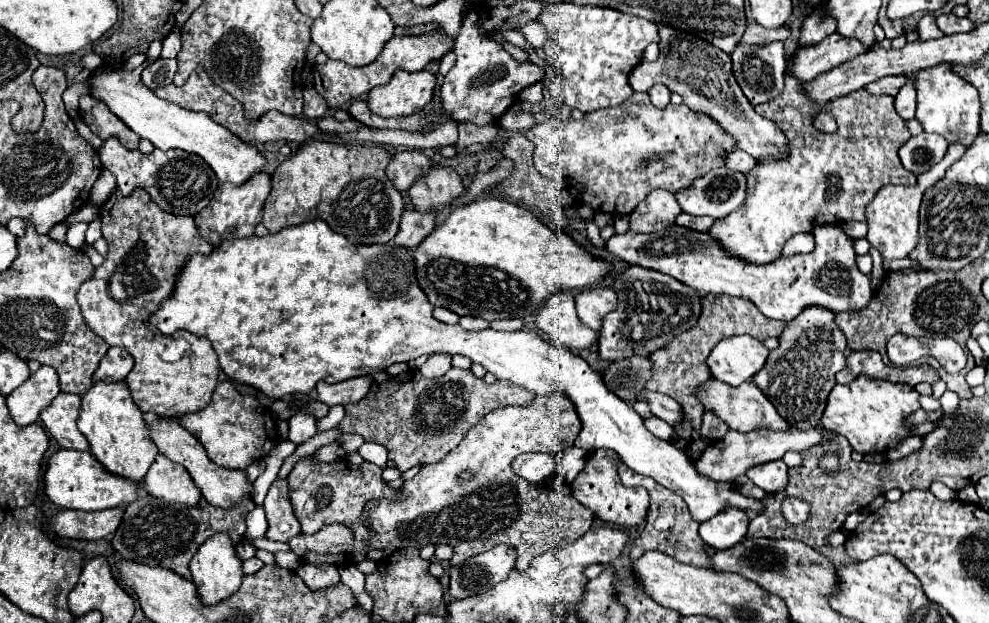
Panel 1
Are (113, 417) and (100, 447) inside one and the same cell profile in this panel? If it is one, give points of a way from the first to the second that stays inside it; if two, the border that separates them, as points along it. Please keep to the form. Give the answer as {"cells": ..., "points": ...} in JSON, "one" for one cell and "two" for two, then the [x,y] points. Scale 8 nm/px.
{"cells":"one","points":[[106,434]]}

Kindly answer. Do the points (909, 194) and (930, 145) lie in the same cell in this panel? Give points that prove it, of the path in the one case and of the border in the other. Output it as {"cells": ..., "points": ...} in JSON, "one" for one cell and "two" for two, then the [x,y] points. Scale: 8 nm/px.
{"cells":"two","points":[[916,176],[922,175],[937,163],[940,163],[947,154],[950,144]]}

